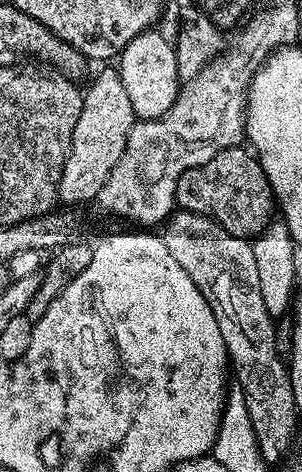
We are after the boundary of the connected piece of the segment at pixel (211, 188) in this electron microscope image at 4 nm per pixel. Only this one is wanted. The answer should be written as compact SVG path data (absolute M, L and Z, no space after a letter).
M245 146L219 150L211 162L187 170L179 178L179 186L175 186L175 198L180 211L203 214L223 230L246 238L258 236L275 216L273 191L261 161Z

